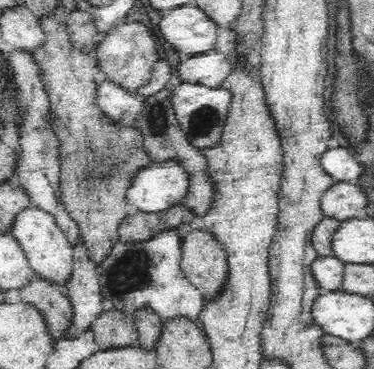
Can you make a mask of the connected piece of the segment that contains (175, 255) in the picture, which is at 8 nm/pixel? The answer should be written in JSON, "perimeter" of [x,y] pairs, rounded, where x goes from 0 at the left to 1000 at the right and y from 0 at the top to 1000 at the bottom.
{"perimeter":[[[471,618],[428,626],[406,648],[377,659],[332,659],[321,650],[297,678],[281,713],[259,724],[273,802],[305,821],[302,837],[353,856],[372,900],[369,924],[382,946],[412,946],[420,913],[430,902],[436,864],[495,854],[505,864],[524,867],[540,846],[545,805],[489,745],[481,721],[489,656]]]}

